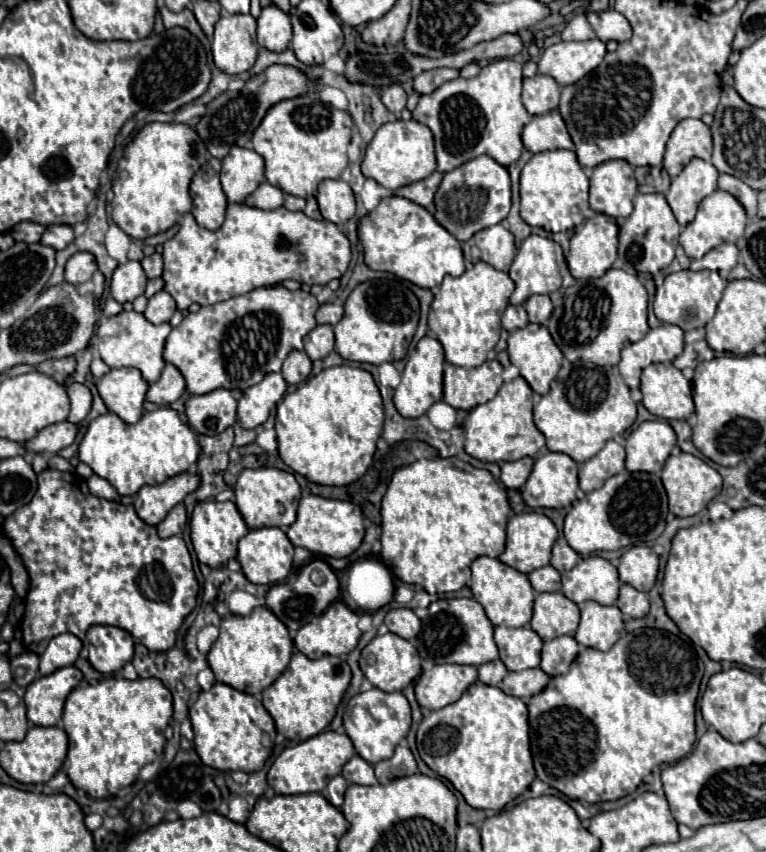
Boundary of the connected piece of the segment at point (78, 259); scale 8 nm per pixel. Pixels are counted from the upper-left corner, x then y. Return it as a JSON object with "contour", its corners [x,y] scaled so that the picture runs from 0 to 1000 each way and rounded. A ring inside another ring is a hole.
{"contour":[[[103,295],[85,311],[85,330],[95,332],[95,335],[106,335],[106,332],[116,330],[124,318],[127,318],[127,306],[121,304],[121,299]]]}

